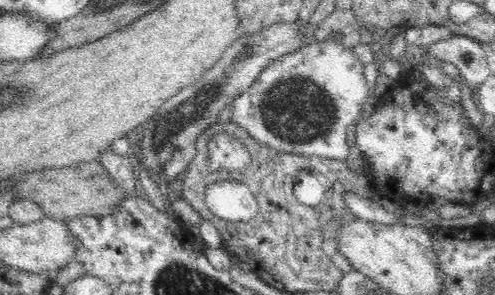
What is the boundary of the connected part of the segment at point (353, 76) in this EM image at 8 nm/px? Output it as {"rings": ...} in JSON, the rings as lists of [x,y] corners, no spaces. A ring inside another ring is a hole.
{"rings":[[[328,38],[323,42],[314,40],[292,53],[276,58],[267,66],[249,87],[249,91],[242,93],[231,104],[231,122],[243,128],[262,146],[269,146],[279,153],[345,162],[350,152],[345,137],[347,127],[362,116],[362,106],[369,97],[368,80],[363,67],[353,48]]]}

